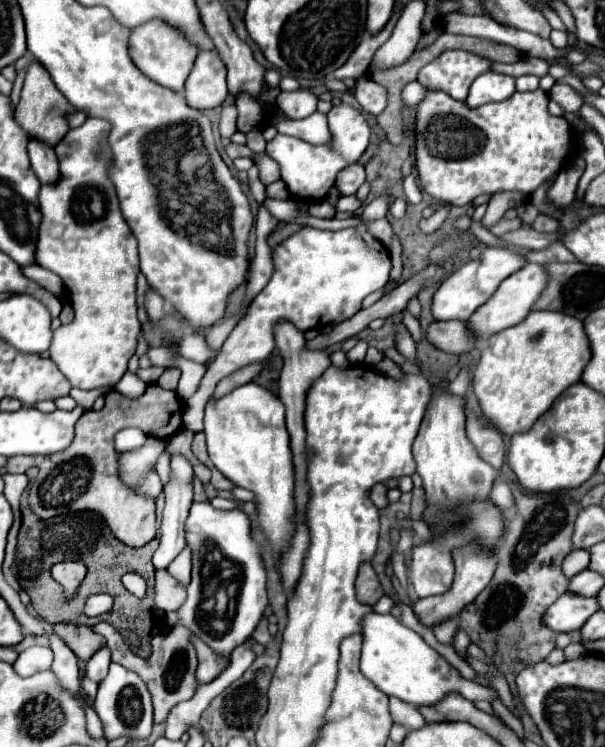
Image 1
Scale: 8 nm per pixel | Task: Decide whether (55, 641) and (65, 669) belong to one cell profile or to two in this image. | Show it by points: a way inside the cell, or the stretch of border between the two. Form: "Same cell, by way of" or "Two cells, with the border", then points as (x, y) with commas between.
Same cell, by way of (59, 657)

